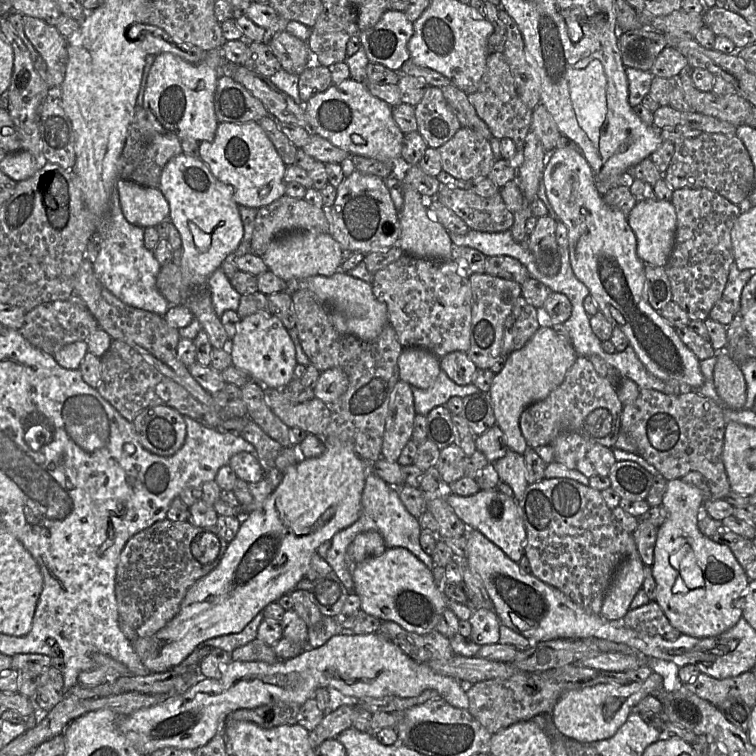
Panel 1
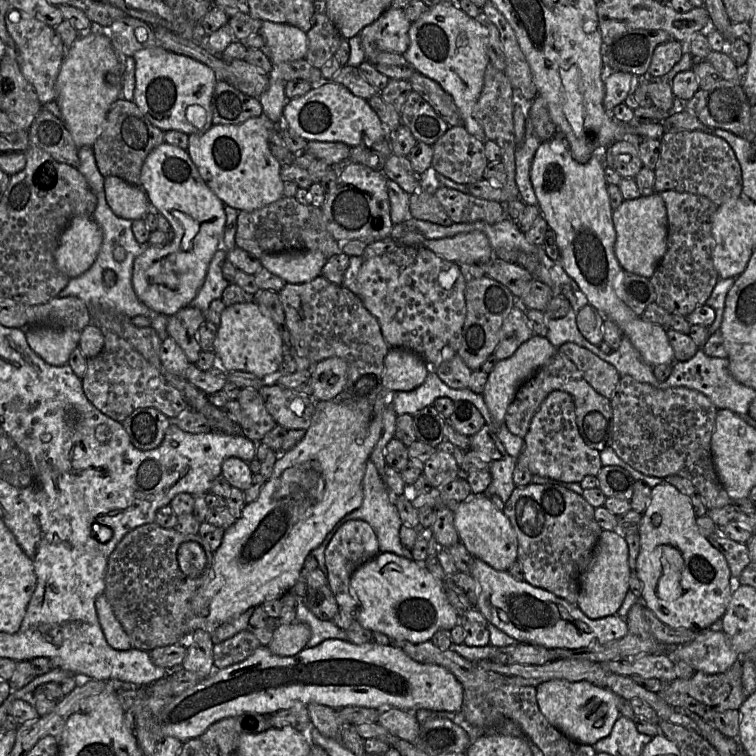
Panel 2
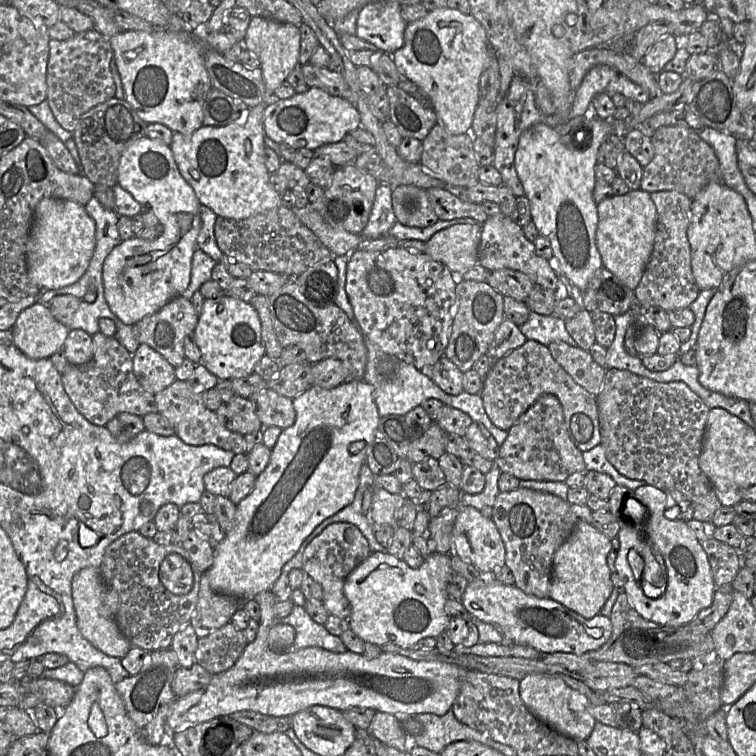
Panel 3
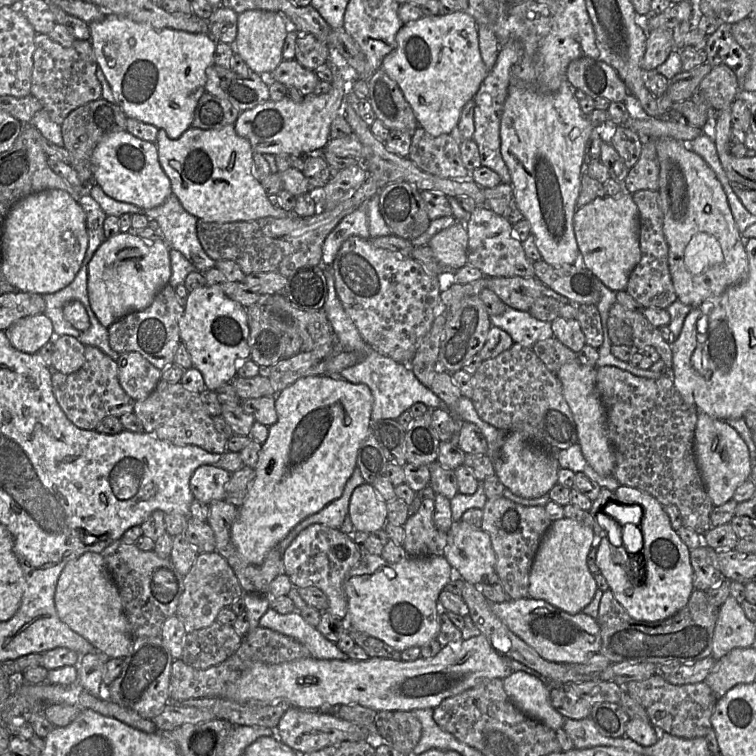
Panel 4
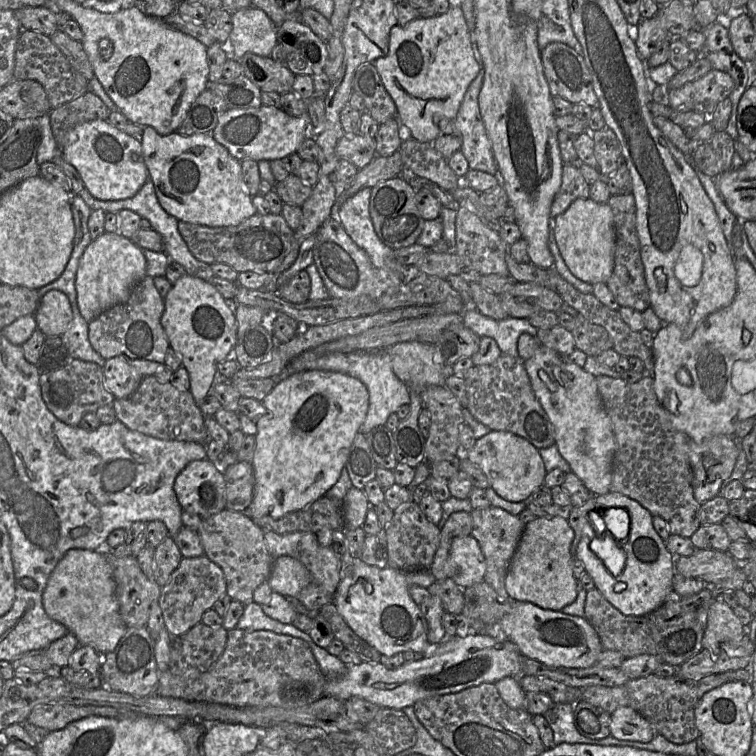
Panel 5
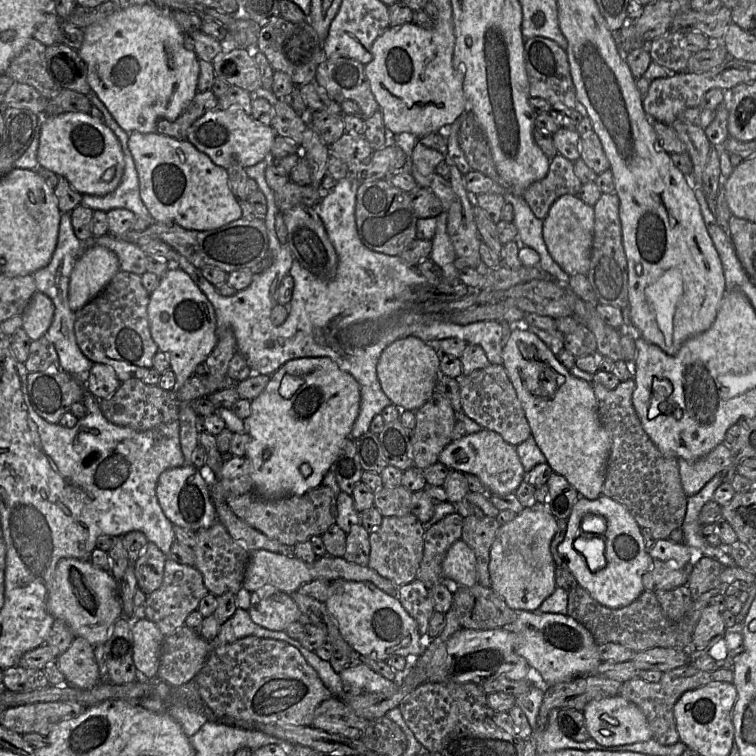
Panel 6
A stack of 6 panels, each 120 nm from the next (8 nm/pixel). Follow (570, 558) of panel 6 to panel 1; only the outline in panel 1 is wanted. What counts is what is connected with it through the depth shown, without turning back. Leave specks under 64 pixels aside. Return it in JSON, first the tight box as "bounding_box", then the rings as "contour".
{"bounding_box":[651,478,750,638],"contour":[[[680,478],[667,481],[666,490],[662,499],[661,506],[666,510],[667,517],[659,527],[657,539],[654,547],[654,559],[651,565],[652,575],[655,580],[654,601],[661,607],[670,624],[683,635],[689,635],[695,638],[708,638],[718,636],[733,626],[742,618],[742,609],[744,609],[744,591],[746,590],[750,580],[748,579],[745,569],[737,562],[730,548],[714,542],[710,538],[703,535],[698,528],[698,519],[702,513],[703,507],[703,493],[702,491],[692,485],[684,483]]]}

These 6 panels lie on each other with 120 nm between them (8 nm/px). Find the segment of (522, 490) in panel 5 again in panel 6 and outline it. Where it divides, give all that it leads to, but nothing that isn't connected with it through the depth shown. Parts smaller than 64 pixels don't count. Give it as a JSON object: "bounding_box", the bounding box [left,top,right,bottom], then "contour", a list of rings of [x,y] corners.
{"bounding_box":[438,429,526,494],"contour":[[[486,429],[466,435],[458,441],[452,441],[441,451],[438,462],[450,471],[477,476],[489,493],[493,494],[514,494],[524,481],[526,473],[516,446],[508,444],[500,434]]]}

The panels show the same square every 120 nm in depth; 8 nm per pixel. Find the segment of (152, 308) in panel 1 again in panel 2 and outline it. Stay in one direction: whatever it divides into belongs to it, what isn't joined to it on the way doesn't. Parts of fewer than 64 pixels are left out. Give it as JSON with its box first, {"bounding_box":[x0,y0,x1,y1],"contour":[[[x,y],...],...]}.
{"bounding_box":[56,146,154,322],"contour":[[[83,146],[78,148],[78,157],[79,157],[79,168],[77,170],[85,177],[87,180],[92,192],[96,197],[96,208],[93,213],[92,218],[95,222],[99,225],[102,231],[102,244],[98,256],[93,263],[93,265],[83,274],[78,277],[70,279],[68,285],[60,291],[56,298],[63,298],[63,297],[77,297],[78,299],[82,300],[85,305],[87,306],[92,322],[92,311],[93,309],[109,309],[113,312],[117,312],[129,319],[135,318],[137,316],[151,316],[153,317],[154,313],[151,311],[144,303],[142,303],[132,285],[132,273],[133,273],[133,264],[134,260],[142,253],[144,250],[145,245],[140,245],[132,232],[132,221],[126,220],[120,217],[117,217],[112,210],[110,209],[109,205],[107,204],[105,191],[104,191],[104,179],[105,177],[102,176],[100,173],[94,153],[91,147]]]}

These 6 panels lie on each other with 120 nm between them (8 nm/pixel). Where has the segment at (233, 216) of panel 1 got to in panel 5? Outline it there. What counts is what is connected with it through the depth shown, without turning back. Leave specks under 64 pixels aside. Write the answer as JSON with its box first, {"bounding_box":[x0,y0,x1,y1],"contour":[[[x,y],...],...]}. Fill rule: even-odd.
{"bounding_box":[60,120,149,322],"contour":[[[95,120],[75,126],[60,153],[78,171],[85,189],[101,201],[132,198],[149,180],[141,142],[106,121]],[[104,233],[85,249],[76,274],[75,288],[81,316],[90,322],[109,308],[126,302],[137,283],[146,277],[143,250],[118,233]]]}

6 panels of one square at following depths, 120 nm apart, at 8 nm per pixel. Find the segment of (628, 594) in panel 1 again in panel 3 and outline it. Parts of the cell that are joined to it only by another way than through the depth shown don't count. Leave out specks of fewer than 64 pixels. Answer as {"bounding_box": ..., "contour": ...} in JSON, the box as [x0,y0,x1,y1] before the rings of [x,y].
{"bounding_box":[549,521,614,619],"contour":[[[578,521],[554,554],[549,598],[586,619],[600,614],[614,588],[607,562],[612,549],[612,539],[589,523]]]}

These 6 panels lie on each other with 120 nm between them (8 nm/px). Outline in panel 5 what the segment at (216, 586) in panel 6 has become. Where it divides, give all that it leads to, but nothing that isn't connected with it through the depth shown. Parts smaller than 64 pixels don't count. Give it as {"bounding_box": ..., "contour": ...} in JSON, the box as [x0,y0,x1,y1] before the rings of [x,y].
{"bounding_box":[198,509,274,604],"contour":[[[223,509],[203,520],[198,530],[205,556],[224,572],[227,595],[243,604],[253,602],[254,591],[267,582],[274,562],[264,539],[264,530],[244,512]]]}

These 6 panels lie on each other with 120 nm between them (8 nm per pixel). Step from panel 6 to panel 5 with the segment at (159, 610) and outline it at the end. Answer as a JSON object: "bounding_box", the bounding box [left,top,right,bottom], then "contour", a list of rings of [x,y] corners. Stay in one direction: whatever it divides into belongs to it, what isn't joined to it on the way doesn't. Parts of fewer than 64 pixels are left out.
{"bounding_box":[158,557,227,638],"contour":[[[208,557],[184,558],[172,573],[169,581],[162,587],[158,605],[162,612],[164,625],[174,638],[201,623],[203,614],[213,609],[214,604],[227,595],[227,582],[223,570]]]}

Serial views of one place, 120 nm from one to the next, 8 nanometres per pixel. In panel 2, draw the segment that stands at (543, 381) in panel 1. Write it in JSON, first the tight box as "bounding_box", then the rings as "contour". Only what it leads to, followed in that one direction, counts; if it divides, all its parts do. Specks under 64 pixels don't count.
{"bounding_box":[483,334,558,423],"contour":[[[533,334],[508,358],[499,360],[493,370],[488,373],[483,396],[492,418],[497,423],[504,423],[507,408],[514,400],[522,384],[528,381],[538,369],[544,366],[558,352],[558,348],[541,335]]]}

